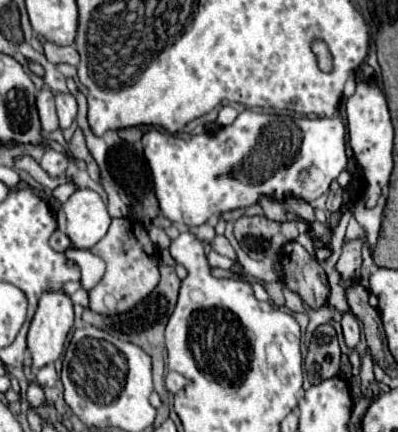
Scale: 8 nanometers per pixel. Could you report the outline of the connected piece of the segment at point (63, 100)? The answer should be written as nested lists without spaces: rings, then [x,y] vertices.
[[[55,93],[57,103],[57,115],[59,115],[59,127],[69,127],[77,117],[77,101],[71,93]]]

